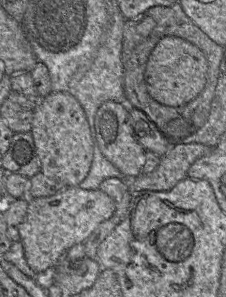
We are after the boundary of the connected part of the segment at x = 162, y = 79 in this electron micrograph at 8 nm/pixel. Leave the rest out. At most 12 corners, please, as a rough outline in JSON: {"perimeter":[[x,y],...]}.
{"perimeter":[[176,36],[152,50],[144,80],[158,103],[177,107],[207,80],[203,52]]}

